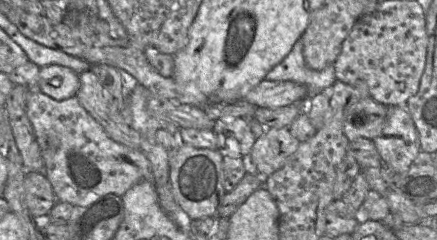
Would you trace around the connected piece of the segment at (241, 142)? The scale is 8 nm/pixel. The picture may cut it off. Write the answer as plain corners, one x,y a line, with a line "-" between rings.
218,118
211,130
216,134
218,148
223,156
237,158
250,155
256,137
248,119

